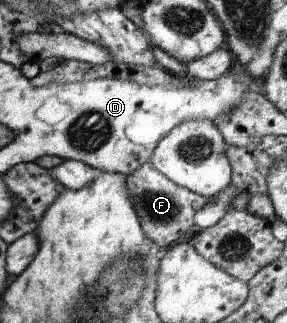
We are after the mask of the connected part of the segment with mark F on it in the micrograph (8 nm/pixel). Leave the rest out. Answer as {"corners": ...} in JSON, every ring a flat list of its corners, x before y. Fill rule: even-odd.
{"corners":[[152,162,145,163,133,174,127,175,129,192,135,202,137,214,147,236,163,250,171,244,175,244,192,230,196,224,197,212,203,210,211,197,201,196,188,188,173,182,168,176,159,172]]}

